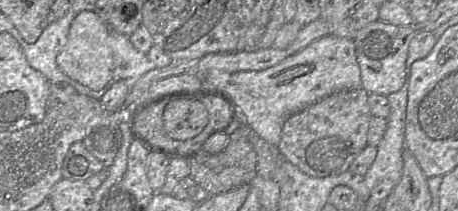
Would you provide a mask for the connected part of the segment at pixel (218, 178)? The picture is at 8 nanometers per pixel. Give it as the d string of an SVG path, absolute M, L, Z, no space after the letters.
M240 126L229 136L225 148L217 154L208 154L205 151L195 156L190 161L190 174L209 195L226 193L242 185L249 185L257 175L256 152L247 136L247 129Z

